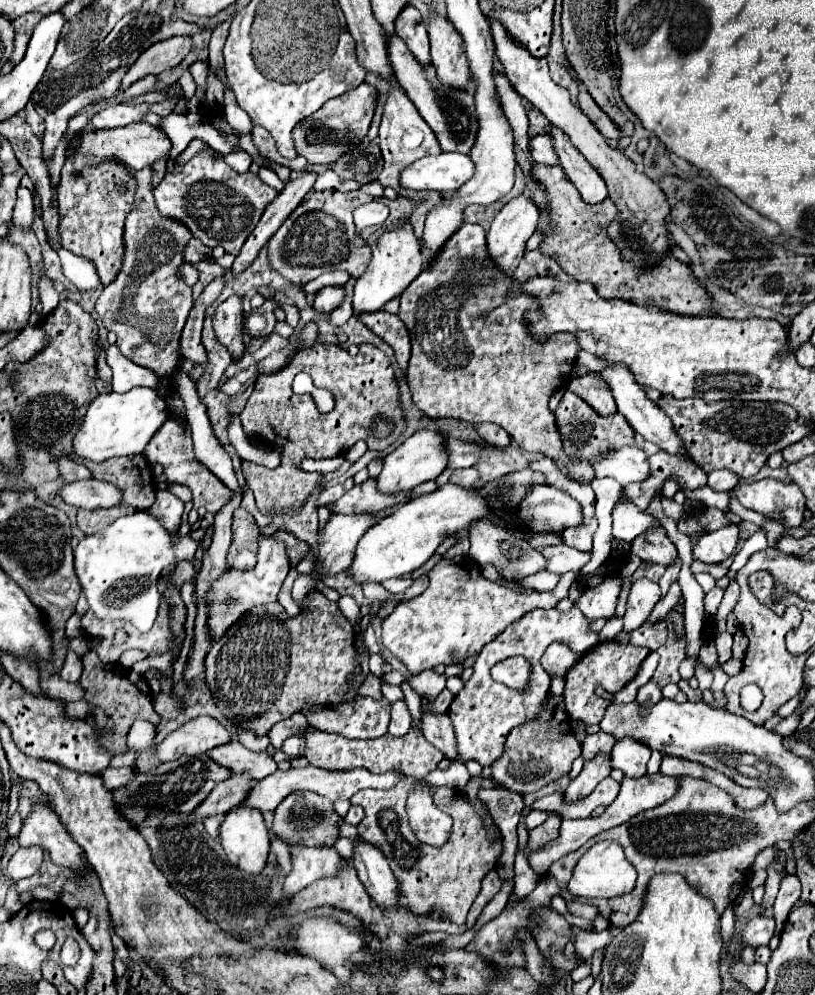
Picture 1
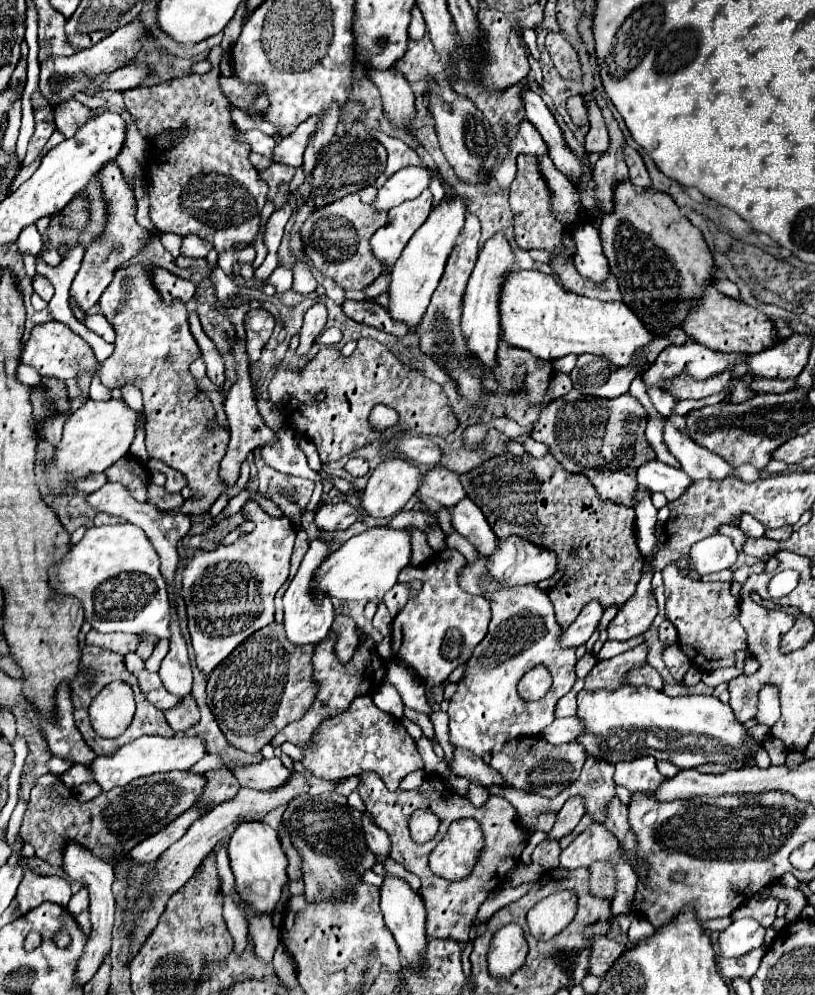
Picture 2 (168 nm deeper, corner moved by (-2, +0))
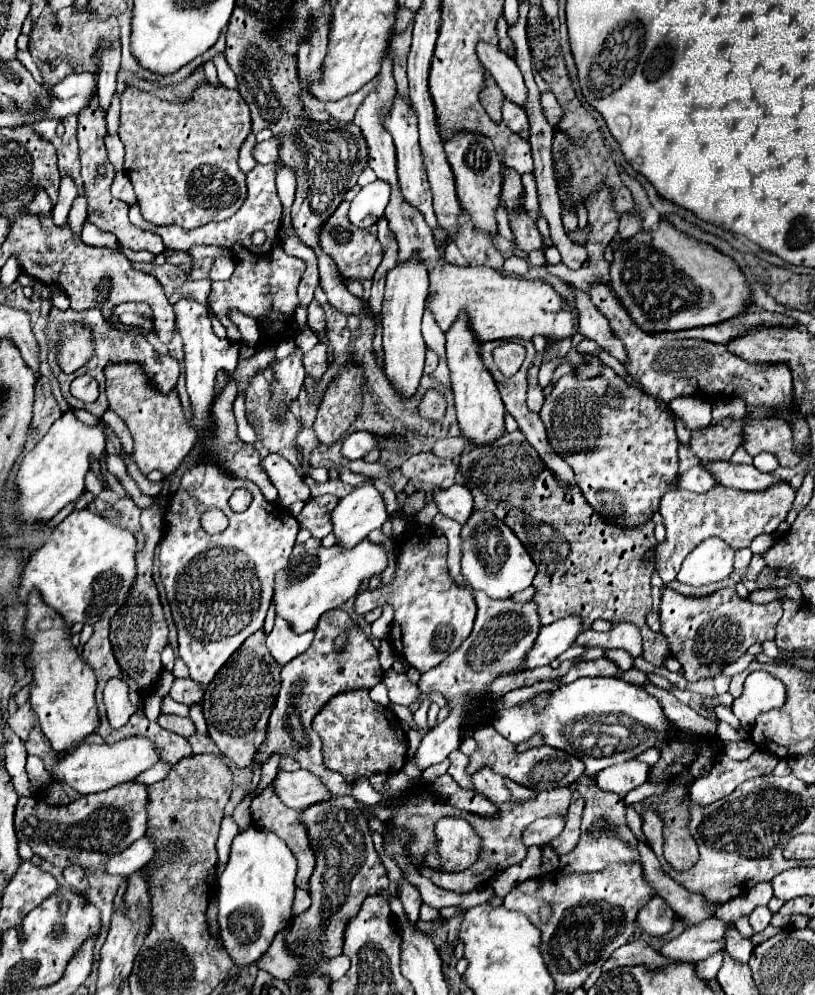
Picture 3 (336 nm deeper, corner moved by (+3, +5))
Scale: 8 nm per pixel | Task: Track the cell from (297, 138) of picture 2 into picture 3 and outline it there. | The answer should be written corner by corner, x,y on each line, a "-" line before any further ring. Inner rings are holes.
270,138
266,142
260,142
256,144
254,148
254,158
260,162
260,164
268,164
268,162
278,162
280,160
280,142
278,138

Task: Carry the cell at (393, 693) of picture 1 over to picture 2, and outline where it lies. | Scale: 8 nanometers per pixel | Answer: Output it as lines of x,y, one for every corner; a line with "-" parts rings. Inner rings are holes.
405,705
404,715
421,727
423,731
423,736
427,737
428,739
432,739
434,737
433,725
428,715
425,715
424,713
414,712
411,708

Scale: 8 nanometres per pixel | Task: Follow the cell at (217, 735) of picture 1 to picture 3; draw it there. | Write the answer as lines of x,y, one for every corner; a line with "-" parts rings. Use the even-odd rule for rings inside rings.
128,736
126,740
120,740
116,744
82,744
78,746
70,756
62,758
56,764
56,776
64,780
68,786
72,786
80,794
94,794
110,790
118,784
132,782
138,774
152,768
160,762
160,752
146,736

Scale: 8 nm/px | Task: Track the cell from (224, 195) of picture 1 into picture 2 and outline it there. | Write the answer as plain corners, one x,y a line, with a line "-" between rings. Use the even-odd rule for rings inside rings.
213,47
209,61
213,69
205,75
189,75
183,79
173,79
159,85
143,85
125,91
125,107
131,113
139,133
147,139
147,163
143,167
147,193
149,193
149,217
161,233
175,235
197,235
213,243
215,251
229,251
235,243
251,245
259,233
259,213
267,201
267,185
259,181
257,169
249,163
251,147
247,143
237,143
239,131
233,127
231,119
231,101
219,87
219,61
223,57
221,47
-
185,125
185,137
175,141
169,149
155,145
155,139
167,131
177,133

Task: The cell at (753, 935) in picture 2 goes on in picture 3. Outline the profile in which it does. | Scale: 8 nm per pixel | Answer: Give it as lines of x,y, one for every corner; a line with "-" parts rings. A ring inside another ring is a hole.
712,916
700,924
688,926
678,938
664,944
660,950
672,962
700,962
726,946
728,922

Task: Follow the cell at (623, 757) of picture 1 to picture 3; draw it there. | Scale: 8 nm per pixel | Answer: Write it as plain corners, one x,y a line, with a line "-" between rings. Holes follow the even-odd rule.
628,760
622,764
612,764
598,772
598,786
608,792
626,796
636,786
650,780
650,766
640,760

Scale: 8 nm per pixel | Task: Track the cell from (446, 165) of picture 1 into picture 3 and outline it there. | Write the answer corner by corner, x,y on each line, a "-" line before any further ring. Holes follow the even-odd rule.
376,180
364,186
356,198
350,202
348,218
352,224
366,228
378,222
384,216
384,208
390,200
390,184
384,180

